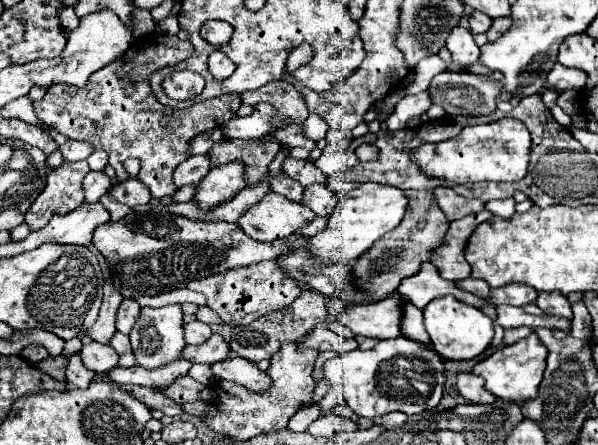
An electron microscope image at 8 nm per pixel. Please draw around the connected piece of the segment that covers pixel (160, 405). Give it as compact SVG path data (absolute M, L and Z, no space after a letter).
M118 385L118 389L124 389L132 397L136 397L140 403L144 403L148 409L160 409L164 415L170 415L170 417L182 415L182 407L172 407L172 399L168 399L158 389L138 387L138 385Z

